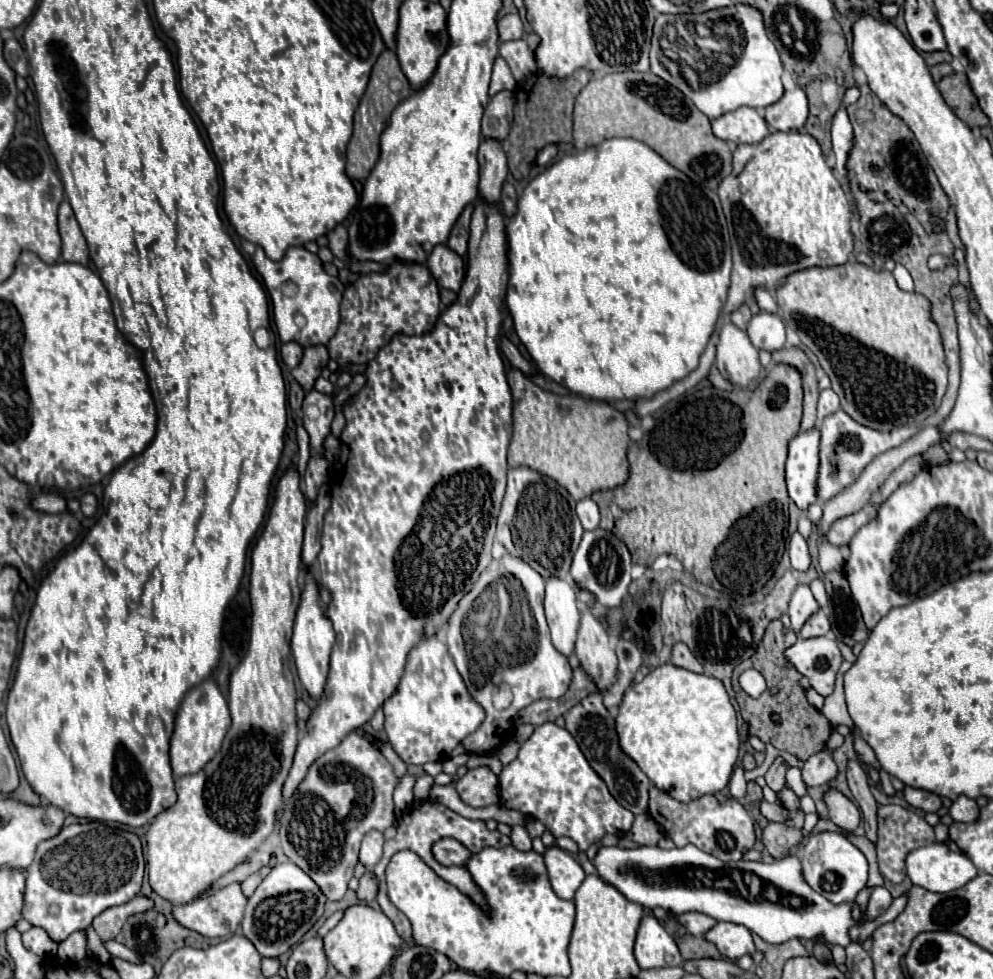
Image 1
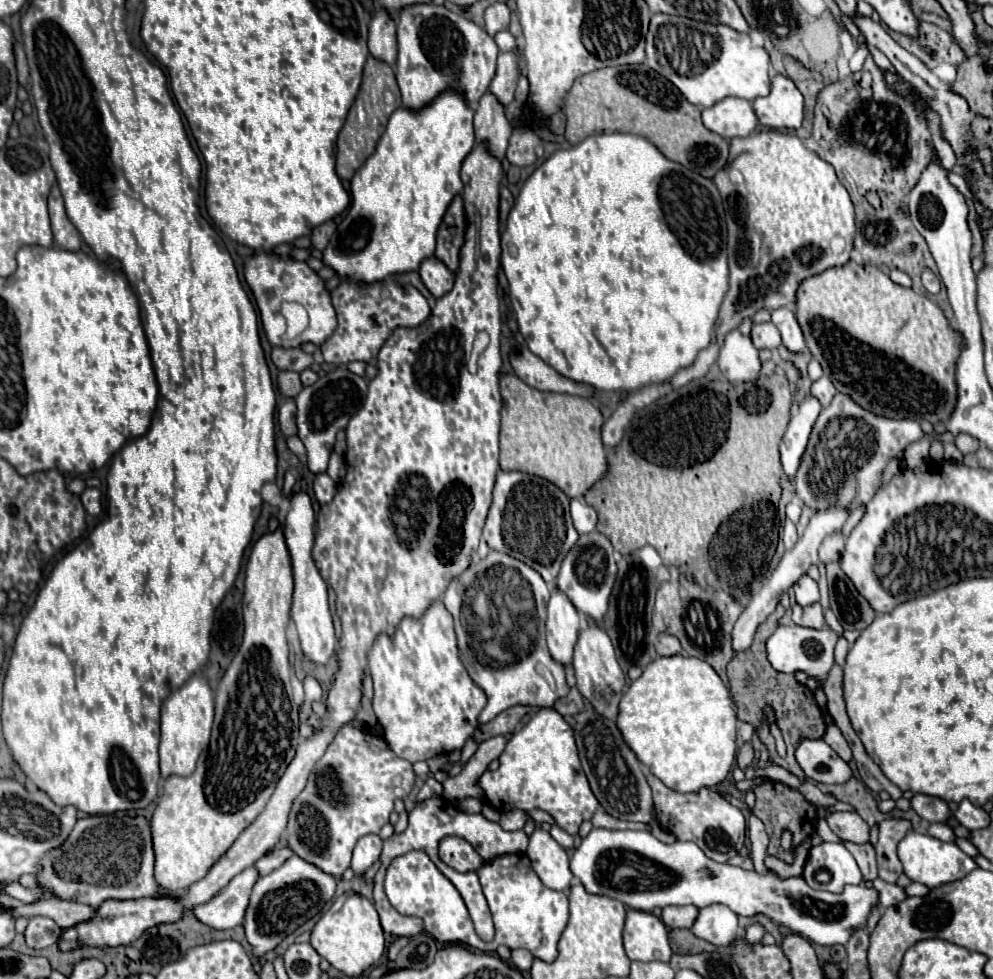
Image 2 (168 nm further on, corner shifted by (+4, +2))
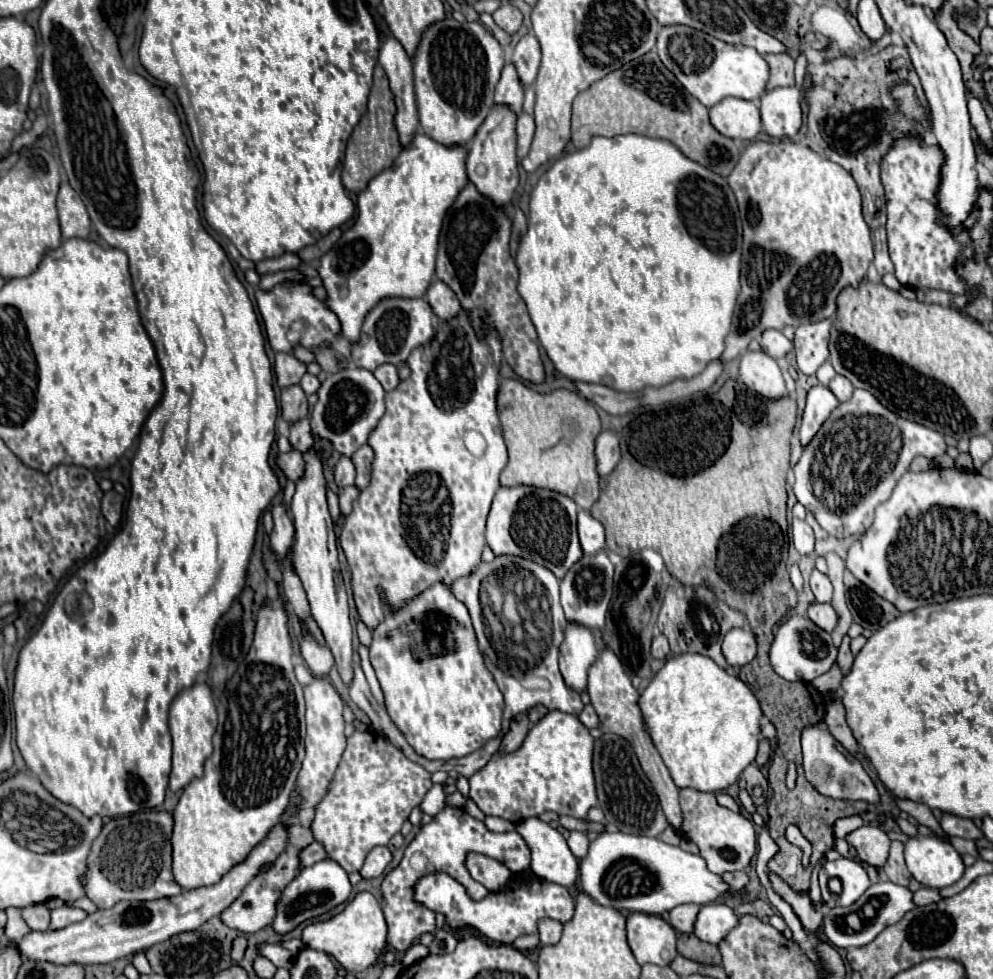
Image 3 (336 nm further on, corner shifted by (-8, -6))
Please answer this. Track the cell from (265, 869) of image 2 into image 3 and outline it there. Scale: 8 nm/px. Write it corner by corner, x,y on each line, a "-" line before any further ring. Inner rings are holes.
314,842
302,852
300,858
302,858
302,866
312,866
326,858
326,850
324,850
324,846
320,846
320,842

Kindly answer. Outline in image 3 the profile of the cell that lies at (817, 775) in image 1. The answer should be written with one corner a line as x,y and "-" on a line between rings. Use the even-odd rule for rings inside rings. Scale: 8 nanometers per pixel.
820,722
820,726
806,726
802,730
802,752
804,752
806,780
822,796
842,800
864,800
868,804
880,802
880,794
870,776
866,774
866,770
862,768
862,764
854,756
848,756
842,744
836,742
836,738
832,738
826,722

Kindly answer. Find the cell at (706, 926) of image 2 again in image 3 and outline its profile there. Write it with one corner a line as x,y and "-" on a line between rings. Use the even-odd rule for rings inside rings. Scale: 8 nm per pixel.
712,902
708,906
700,906
698,918
694,922
694,934
702,942
718,944
736,924
738,924
738,916
730,906

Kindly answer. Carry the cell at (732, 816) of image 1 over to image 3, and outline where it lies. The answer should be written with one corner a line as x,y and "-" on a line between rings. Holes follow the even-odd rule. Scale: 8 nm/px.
694,788
680,790
680,806
684,812
684,824
680,832
700,848
700,856
706,860
708,870
714,874
724,874
744,870
750,864
752,856
756,854
756,834
748,818
718,806
712,792
700,792

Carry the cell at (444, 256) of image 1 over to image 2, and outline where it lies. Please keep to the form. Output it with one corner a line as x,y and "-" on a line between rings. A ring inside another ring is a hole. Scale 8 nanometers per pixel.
434,256
426,258
420,264
418,272
420,272
420,278
426,284
426,288
434,294
434,298
444,296
454,286
454,272
448,270
448,266
444,266
444,262
440,262

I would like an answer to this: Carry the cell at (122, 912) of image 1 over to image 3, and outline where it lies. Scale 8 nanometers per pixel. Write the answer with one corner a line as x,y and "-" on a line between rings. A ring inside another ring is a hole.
32,904
22,908
22,916
32,930
48,930
50,910
44,904

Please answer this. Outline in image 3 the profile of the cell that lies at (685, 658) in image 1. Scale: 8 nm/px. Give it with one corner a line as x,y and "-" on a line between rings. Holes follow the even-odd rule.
660,634
660,636
654,636
654,640
652,640
652,656
654,658
658,658
658,660
664,660
666,656
668,656
668,652
670,652
670,648
668,648
668,640

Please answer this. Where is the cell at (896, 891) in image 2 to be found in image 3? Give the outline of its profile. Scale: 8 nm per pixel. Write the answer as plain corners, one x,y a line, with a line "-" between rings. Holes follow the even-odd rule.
920,888
918,892
914,892
914,902
918,906
926,906
926,904
932,904
938,900
942,900
942,896
940,896
940,890
936,890
936,888

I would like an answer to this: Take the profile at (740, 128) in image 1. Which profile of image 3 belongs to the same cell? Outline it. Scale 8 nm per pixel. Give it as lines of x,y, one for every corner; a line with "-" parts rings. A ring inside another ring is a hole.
724,98
710,108
712,126
734,140
754,140
762,130
760,110
752,100

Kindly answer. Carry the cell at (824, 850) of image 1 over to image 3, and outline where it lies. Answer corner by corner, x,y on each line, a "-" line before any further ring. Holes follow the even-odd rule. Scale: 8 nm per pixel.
850,858
826,862
820,868
818,878
822,900
828,908
852,906
852,902
856,902
870,886
866,870

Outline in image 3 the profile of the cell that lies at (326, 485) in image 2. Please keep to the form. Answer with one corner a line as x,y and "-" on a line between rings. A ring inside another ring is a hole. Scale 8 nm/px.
340,456
336,468
334,468
334,478
336,478
336,484
340,488
346,488
346,486
352,486
354,484
354,478
356,478
356,468
354,468
354,462
350,456

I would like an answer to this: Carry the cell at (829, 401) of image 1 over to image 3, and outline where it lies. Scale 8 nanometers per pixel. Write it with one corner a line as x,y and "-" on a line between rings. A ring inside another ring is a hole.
840,374
828,384
828,388
836,394
836,398
838,398
840,402
846,402
848,398
852,398
852,392
854,392
852,382
848,382
848,378
844,378
844,376
840,376

